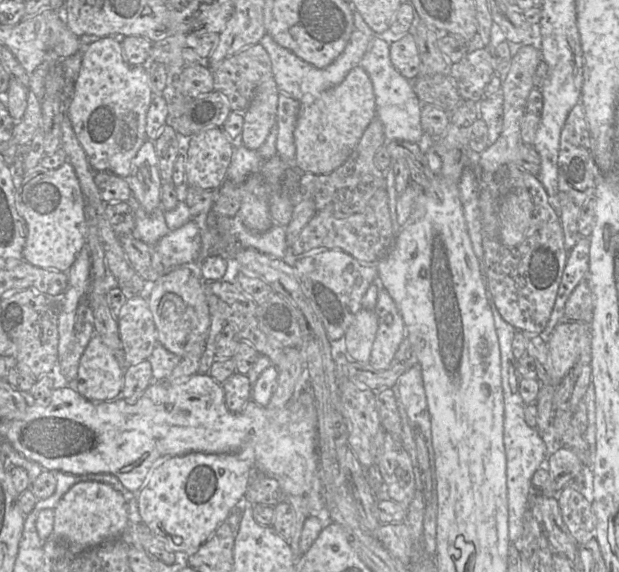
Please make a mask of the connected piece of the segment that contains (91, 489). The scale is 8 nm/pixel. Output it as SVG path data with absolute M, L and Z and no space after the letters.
M81 481L73 485L53 510L53 536L63 541L73 553L121 538L130 524L127 497L111 485L96 481Z

